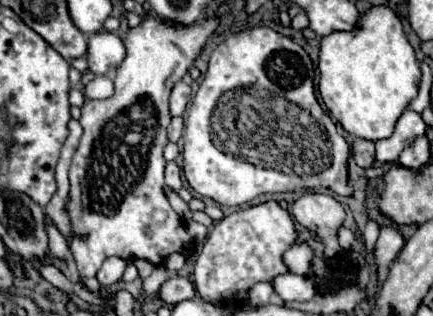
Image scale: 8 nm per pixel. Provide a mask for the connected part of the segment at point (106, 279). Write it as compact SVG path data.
M116 256L106 258L106 260L102 262L102 266L100 266L98 274L96 274L98 282L100 282L104 288L108 288L108 286L116 284L116 282L122 278L122 274L124 274L126 264L128 264L126 260L120 260L120 258L116 258Z

